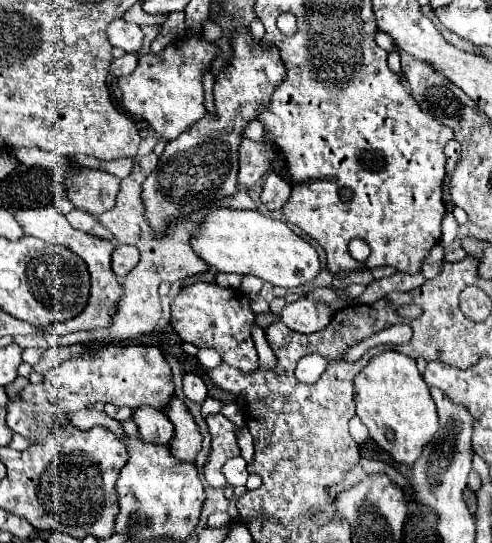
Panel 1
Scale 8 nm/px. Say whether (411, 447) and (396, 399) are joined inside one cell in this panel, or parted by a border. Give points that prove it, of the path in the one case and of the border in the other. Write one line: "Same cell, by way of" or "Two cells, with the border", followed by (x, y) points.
Same cell, by way of (416, 422)

